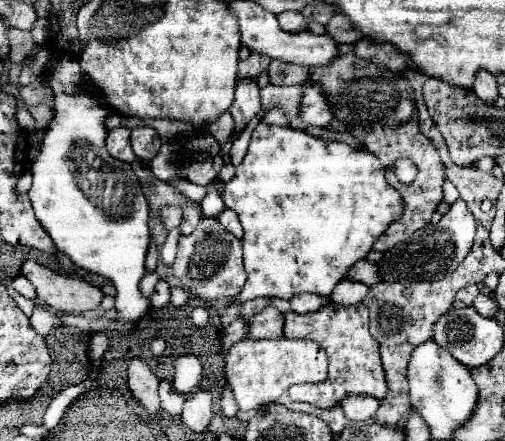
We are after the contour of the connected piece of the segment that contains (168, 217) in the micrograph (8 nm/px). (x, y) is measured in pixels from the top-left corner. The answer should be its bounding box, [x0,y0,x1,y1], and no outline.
[161,206,183,230]

